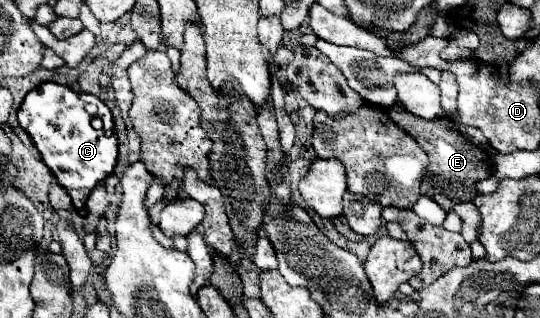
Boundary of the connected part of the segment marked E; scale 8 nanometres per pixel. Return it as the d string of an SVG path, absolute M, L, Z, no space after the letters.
M394 105L388 113L398 127L402 127L404 131L408 131L410 137L414 137L418 141L418 145L426 151L426 155L430 157L430 165L428 165L428 171L422 179L422 195L434 199L444 211L452 211L454 205L462 203L462 201L472 201L476 197L476 181L480 179L486 179L492 175L492 159L490 155L468 143L464 137L460 137L462 133L456 131L458 127L446 119L446 117L440 117L440 119L420 119L416 115L408 115L406 109L402 109L400 105Z

